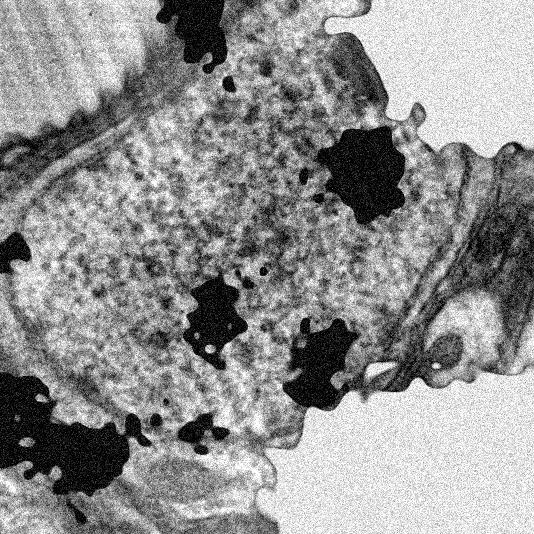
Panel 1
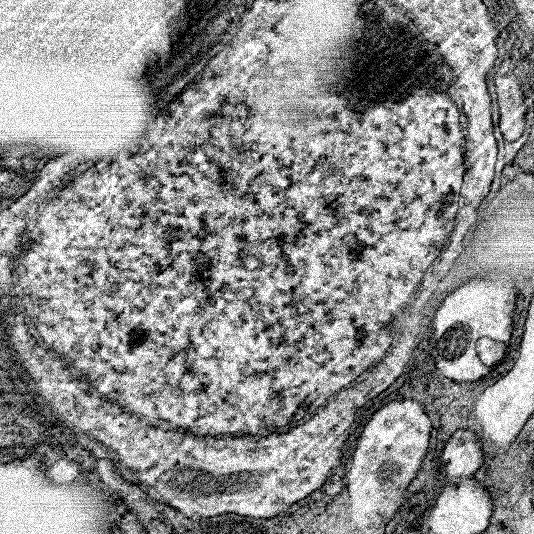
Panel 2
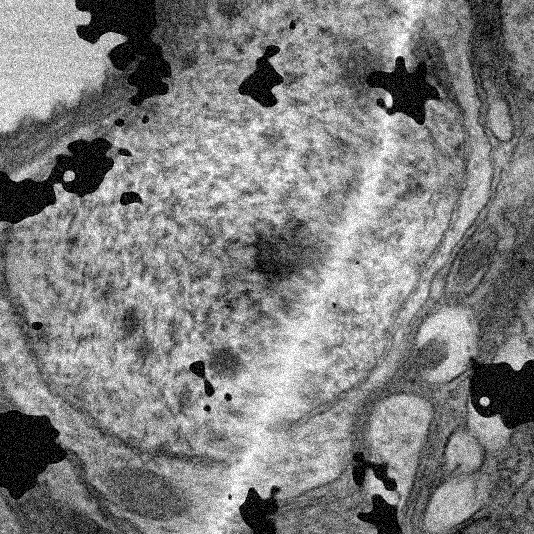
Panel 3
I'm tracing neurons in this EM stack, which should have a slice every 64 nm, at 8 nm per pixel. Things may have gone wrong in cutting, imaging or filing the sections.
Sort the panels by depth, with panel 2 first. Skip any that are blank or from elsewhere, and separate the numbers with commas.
2, 1, 3

